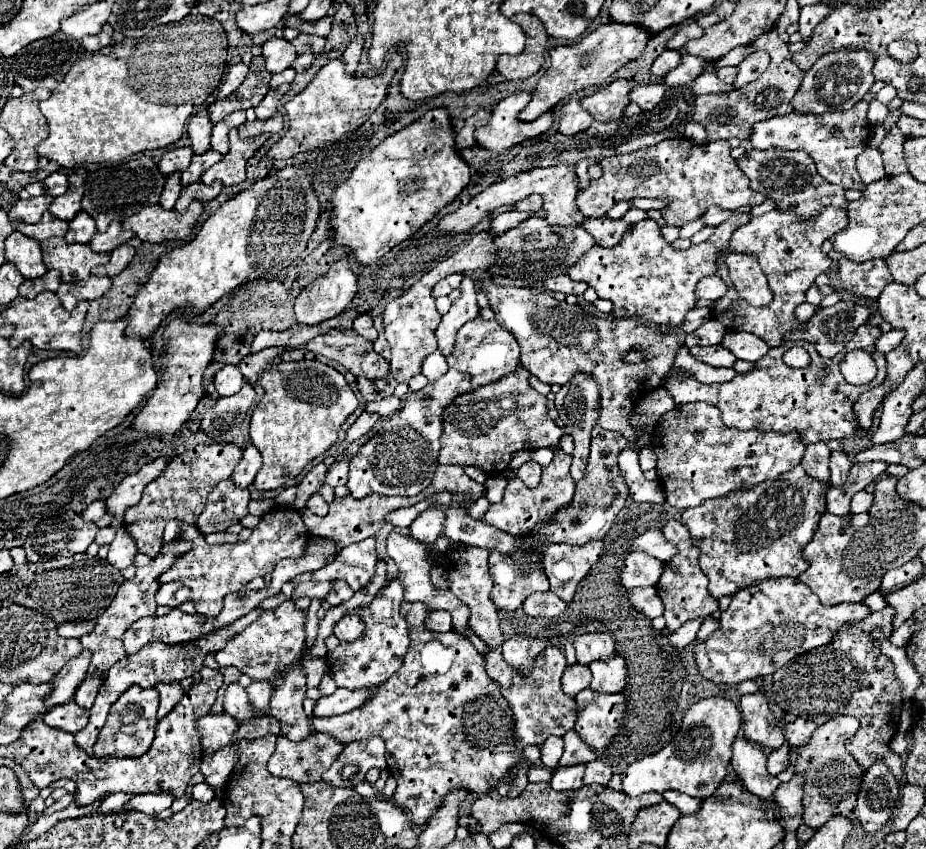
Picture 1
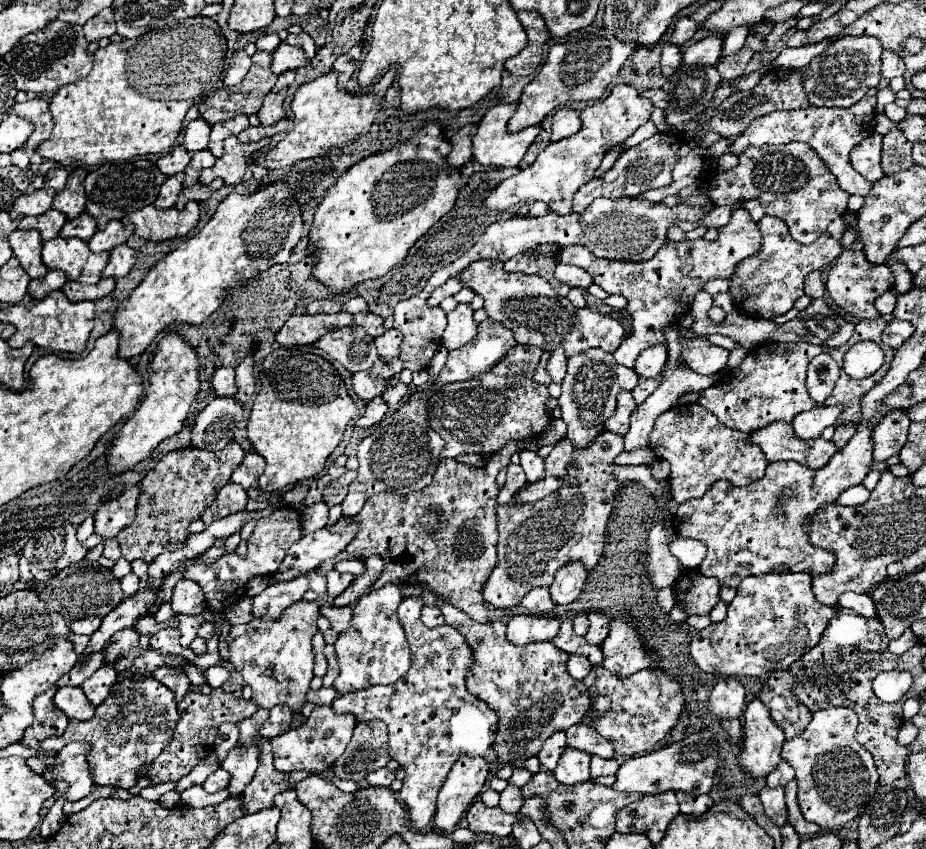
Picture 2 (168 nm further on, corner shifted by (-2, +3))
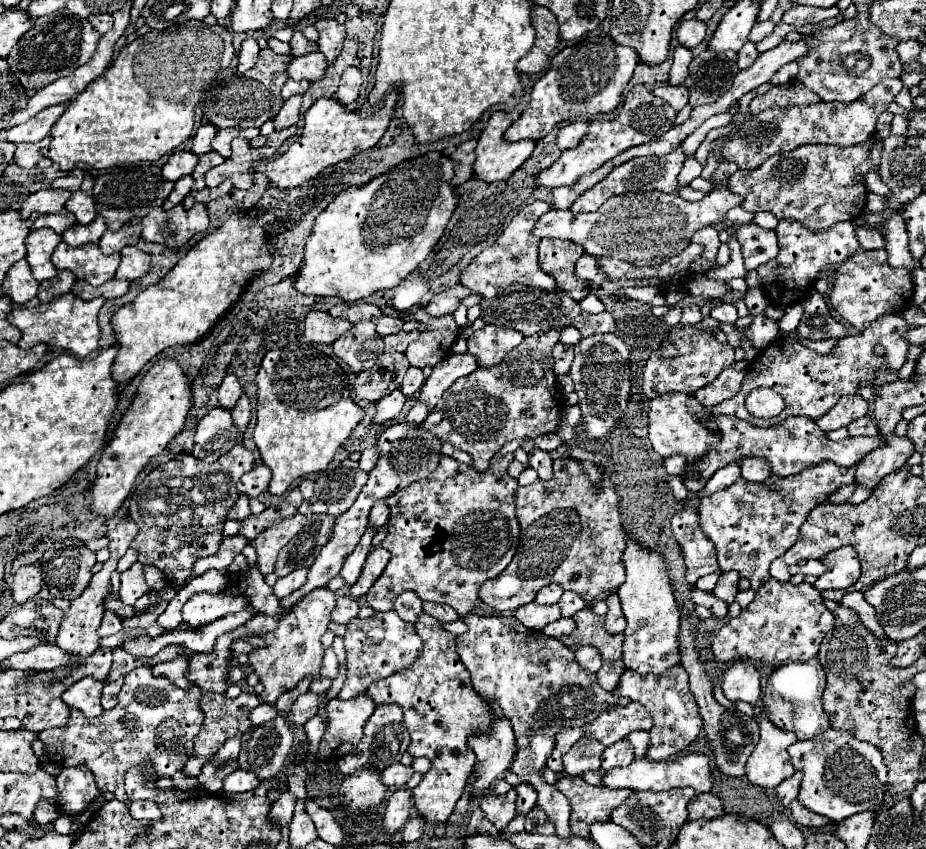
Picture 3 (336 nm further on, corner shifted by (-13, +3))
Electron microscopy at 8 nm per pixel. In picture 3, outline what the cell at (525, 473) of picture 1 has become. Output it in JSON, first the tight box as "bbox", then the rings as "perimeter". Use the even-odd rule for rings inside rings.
{"bbox":[528,448,552,480],"perimeter":[[[534,448],[534,452],[528,454],[530,468],[534,468],[540,476],[540,480],[550,480],[552,478],[552,454],[544,452],[540,448]]]}

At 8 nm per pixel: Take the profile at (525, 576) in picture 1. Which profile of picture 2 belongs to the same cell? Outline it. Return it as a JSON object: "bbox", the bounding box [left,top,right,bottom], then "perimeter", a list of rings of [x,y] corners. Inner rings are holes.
{"bbox":[483,432,653,608],"perimeter":[[[601,432],[597,440],[585,448],[575,450],[569,462],[563,486],[543,500],[519,504],[507,502],[497,508],[499,522],[499,560],[489,580],[483,586],[483,600],[495,608],[517,606],[525,592],[537,586],[551,586],[555,572],[569,562],[581,562],[591,572],[603,556],[605,530],[609,514],[623,480],[641,480],[649,490],[653,484],[651,466],[615,466],[613,458],[621,452],[623,438],[613,432]]]}

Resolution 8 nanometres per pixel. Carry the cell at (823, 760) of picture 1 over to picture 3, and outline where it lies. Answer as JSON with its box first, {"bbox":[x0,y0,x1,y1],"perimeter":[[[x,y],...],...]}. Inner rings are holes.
{"bbox":[788,728,888,822],"perimeter":[[[828,728],[816,738],[794,742],[788,748],[788,754],[794,768],[804,772],[798,800],[808,810],[822,814],[832,822],[840,822],[884,802],[888,768],[882,754],[876,746],[856,740],[852,730]]]}

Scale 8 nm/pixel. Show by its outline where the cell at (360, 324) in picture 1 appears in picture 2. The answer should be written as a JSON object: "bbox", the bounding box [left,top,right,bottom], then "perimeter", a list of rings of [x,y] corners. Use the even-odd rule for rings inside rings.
{"bbox":[355,312,385,336],"perimeter":[[[365,312],[365,314],[355,314],[355,322],[361,324],[365,328],[365,332],[369,336],[381,336],[385,332],[383,328],[383,318],[377,316],[377,314],[371,314],[371,312]]]}

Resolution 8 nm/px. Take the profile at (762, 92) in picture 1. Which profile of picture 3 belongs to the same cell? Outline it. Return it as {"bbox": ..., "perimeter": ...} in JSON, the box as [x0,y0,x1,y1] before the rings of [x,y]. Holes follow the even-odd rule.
{"bbox":[750,80,820,114],"perimeter":[[[790,80],[782,86],[770,88],[766,94],[756,96],[750,102],[750,114],[760,114],[766,108],[788,108],[796,104],[818,104],[820,98],[808,86],[798,80]]]}

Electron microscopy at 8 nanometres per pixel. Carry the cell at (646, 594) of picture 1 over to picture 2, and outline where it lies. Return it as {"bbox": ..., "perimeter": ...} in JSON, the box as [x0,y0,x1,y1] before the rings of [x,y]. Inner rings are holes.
{"bbox":[657,588,677,612],"perimeter":[[[663,588],[663,590],[659,590],[659,594],[657,594],[657,600],[661,602],[661,608],[663,608],[665,612],[671,612],[671,608],[677,604],[673,588]]]}

